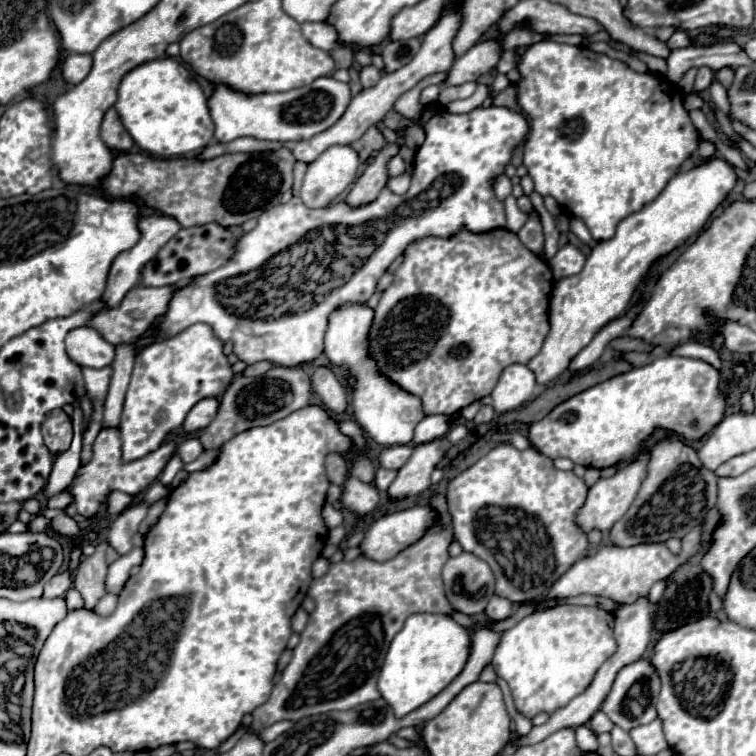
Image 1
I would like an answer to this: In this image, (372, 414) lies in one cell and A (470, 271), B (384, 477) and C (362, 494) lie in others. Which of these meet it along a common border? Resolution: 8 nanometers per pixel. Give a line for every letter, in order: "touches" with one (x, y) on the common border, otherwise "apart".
A: touches (384, 375)
B: apart
C: apart

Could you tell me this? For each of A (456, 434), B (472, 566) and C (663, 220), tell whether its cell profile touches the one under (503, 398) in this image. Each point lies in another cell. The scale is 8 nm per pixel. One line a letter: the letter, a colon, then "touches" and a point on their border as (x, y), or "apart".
A: apart
B: apart
C: touches (534, 375)

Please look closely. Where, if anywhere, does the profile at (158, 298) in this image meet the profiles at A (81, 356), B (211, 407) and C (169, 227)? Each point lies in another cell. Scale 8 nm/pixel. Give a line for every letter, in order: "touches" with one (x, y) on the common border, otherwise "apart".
A: touches (101, 335)
B: apart
C: touches (122, 298)

